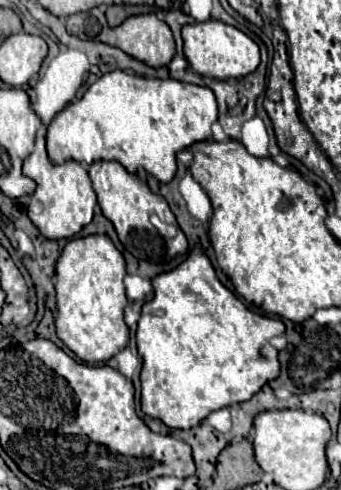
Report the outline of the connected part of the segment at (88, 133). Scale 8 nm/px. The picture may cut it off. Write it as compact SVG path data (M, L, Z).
M115 69L113 73L105 73L103 77L99 77L79 101L69 103L65 109L61 109L61 113L57 113L57 117L53 117L47 129L47 153L53 163L63 163L73 159L91 165L97 159L105 159L121 163L129 173L137 173L137 169L143 167L161 183L167 183L171 181L177 169L175 165L177 151L187 149L195 141L209 139L211 125L215 121L217 121L217 103L209 87L177 79L137 77L133 73Z

